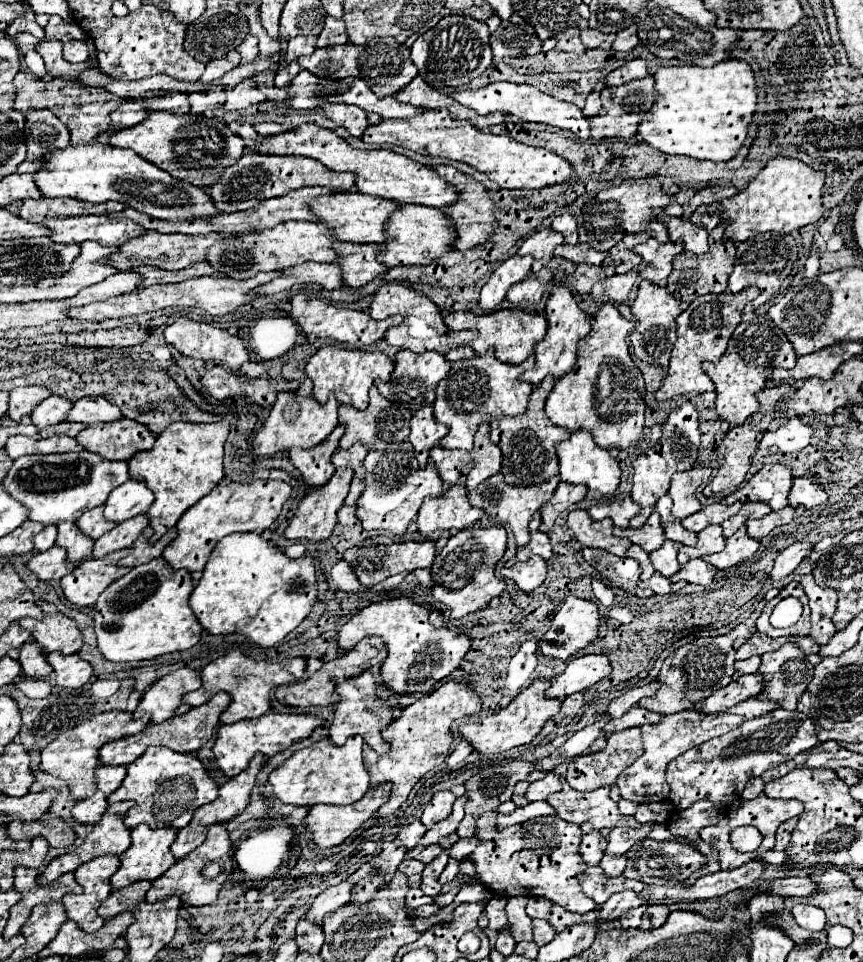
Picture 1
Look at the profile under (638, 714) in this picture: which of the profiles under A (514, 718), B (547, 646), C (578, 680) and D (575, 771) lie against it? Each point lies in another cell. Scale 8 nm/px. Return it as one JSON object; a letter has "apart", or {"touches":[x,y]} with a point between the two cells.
{"A":"apart","B":"apart","C":"apart","D":{"touches":[623,729]}}

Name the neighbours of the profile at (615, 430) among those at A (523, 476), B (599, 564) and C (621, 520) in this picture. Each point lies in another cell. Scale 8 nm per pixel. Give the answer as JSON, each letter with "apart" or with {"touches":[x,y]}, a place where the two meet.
{"A":{"touches":[547,415]},"B":"apart","C":"apart"}

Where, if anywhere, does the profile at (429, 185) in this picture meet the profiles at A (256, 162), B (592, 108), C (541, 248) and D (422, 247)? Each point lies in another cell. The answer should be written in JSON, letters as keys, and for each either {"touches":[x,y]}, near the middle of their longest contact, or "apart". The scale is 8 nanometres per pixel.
{"A":{"touches":[312,159]},"B":"apart","C":"apart","D":{"touches":[422,205]}}

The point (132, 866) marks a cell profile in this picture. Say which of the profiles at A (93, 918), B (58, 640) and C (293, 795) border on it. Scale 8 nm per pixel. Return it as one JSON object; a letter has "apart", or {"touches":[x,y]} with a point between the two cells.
{"A":{"touches":[114,873]},"B":"apart","C":"apart"}

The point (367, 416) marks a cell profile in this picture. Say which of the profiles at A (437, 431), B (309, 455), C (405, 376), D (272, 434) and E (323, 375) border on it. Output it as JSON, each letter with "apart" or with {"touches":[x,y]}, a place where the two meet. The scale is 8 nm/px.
{"A":{"touches":[409,426]},"B":{"touches":[342,434]},"C":{"touches":[392,401]},"D":{"touches":[337,413]},"E":{"touches":[357,407]}}

